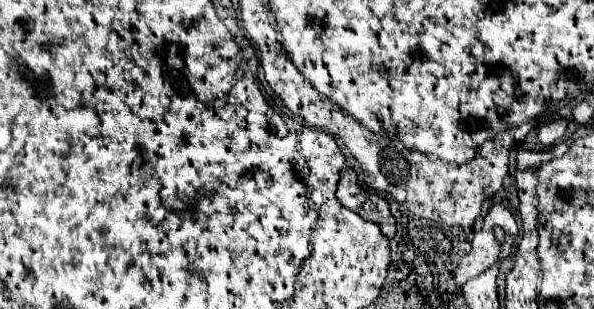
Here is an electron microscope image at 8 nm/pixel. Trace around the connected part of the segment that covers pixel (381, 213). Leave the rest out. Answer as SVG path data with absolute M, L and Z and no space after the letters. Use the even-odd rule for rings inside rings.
M346 168L342 172L342 182L338 184L338 200L354 210L356 214L360 214L366 220L378 222L380 230L386 238L394 238L394 216L388 210L388 204L384 204L384 200L380 200L378 194L370 194L366 192L358 180L356 180L356 172ZM348 170L348 172L346 172Z

